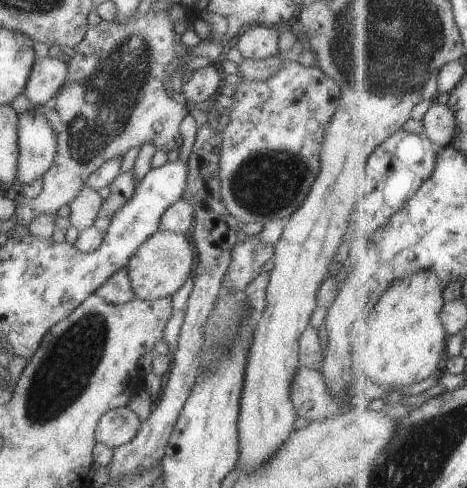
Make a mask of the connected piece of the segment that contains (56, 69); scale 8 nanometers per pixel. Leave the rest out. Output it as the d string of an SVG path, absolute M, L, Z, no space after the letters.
M53 56L36 57L33 60L29 79L23 94L35 108L43 105L49 98L55 97L59 88L64 87L67 76L67 64Z

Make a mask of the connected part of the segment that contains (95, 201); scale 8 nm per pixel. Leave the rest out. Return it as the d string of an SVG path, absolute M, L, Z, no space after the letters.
M83 184L79 192L77 192L77 197L71 200L68 205L70 209L68 216L70 226L75 227L79 232L94 225L101 204L102 199L97 194L97 190Z

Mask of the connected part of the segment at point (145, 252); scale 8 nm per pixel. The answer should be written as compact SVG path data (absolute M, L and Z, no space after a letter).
M157 230L145 242L139 244L139 248L135 250L125 266L135 298L139 298L139 300L170 298L183 286L183 282L191 276L191 266L193 266L191 251L193 247L188 241L185 234L177 234L177 232L169 232L169 230Z

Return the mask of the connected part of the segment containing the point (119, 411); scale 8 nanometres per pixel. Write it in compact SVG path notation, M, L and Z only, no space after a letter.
M127 406L107 410L97 420L94 438L97 444L115 449L126 444L139 429L141 421Z

